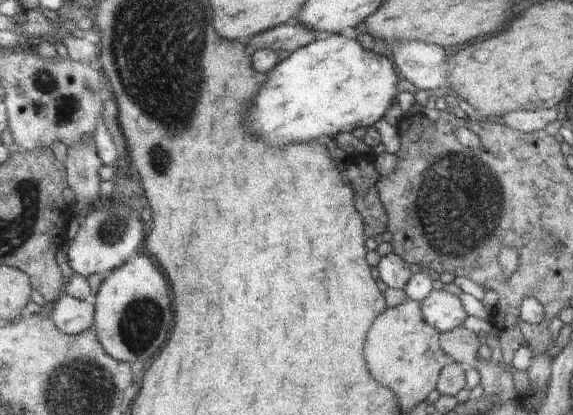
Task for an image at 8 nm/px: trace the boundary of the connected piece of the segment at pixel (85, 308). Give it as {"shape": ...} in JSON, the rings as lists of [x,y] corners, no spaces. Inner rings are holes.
{"shape":[[[65,294],[48,308],[56,326],[64,331],[64,334],[74,336],[93,327],[95,308],[84,300],[76,300]]]}

